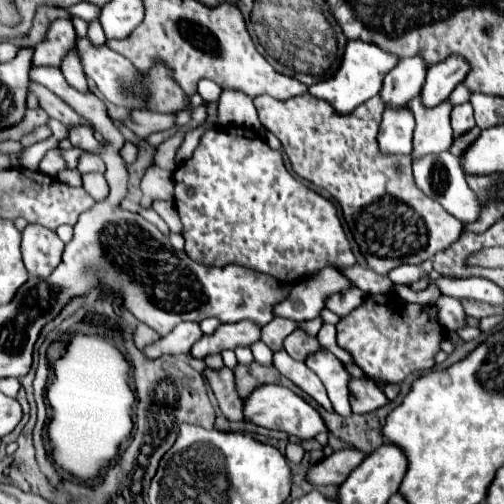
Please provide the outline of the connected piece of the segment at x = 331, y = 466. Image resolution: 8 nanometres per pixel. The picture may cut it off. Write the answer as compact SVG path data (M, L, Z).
M342 449L334 451L330 457L312 465L308 471L308 481L314 485L342 485L346 477L364 461L364 453L360 449Z

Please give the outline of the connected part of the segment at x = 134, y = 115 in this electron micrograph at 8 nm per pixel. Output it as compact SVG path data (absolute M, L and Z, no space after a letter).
M130 111L122 123L138 137L148 137L150 133L170 129L174 125L174 115L154 113L154 111Z

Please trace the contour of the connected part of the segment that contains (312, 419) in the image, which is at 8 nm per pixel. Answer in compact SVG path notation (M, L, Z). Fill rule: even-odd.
M262 385L256 391L252 391L252 395L244 401L244 417L260 427L294 435L300 441L314 439L318 433L328 433L328 427L324 425L324 419L320 417L320 413L310 403L306 403L300 395L292 393L282 385Z

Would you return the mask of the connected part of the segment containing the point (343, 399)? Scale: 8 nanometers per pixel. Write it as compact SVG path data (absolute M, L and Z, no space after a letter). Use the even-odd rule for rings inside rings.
M322 349L320 353L314 353L306 359L306 365L320 377L320 381L324 383L328 397L332 401L332 409L336 413L340 413L342 417L352 415L350 411L350 403L348 403L348 381L350 375L346 373L346 369L342 367L342 363L326 349Z

